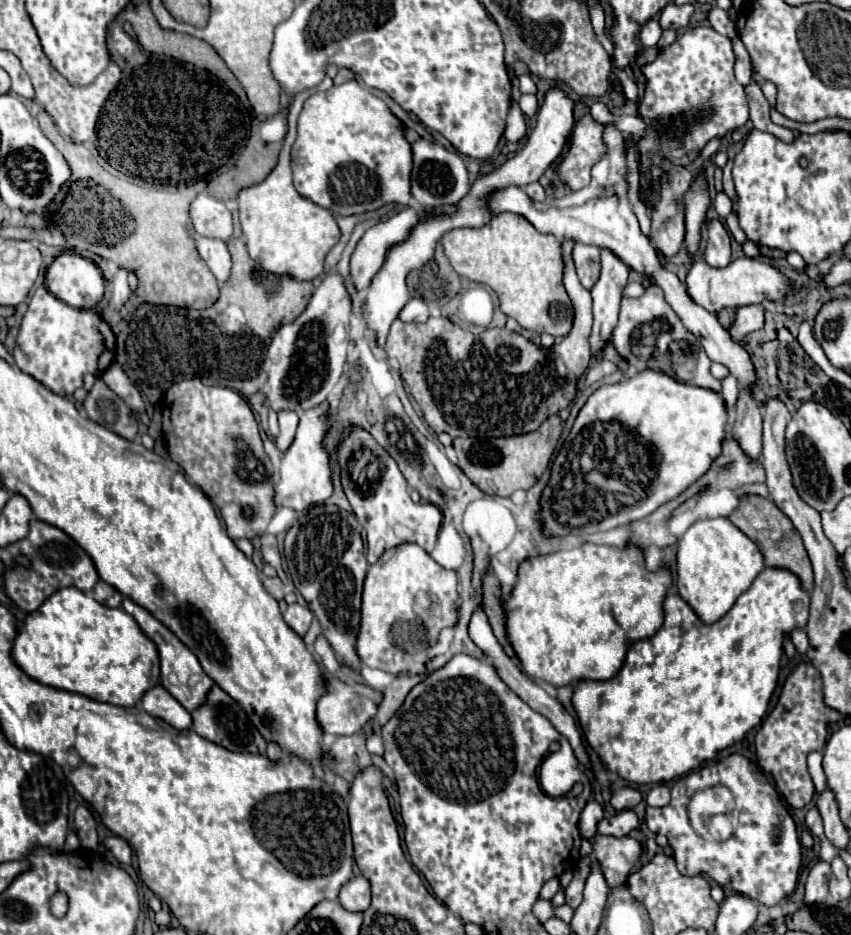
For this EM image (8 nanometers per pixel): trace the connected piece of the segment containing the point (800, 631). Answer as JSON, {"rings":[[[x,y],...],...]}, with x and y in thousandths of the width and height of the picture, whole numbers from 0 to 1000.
{"rings":[[[934,671],[934,673],[929,675],[929,683],[932,683],[932,688],[934,688],[937,696],[939,696],[941,701],[946,701],[946,696],[948,696],[948,692],[951,692],[951,686],[948,686],[948,675],[946,675],[944,671]]]}

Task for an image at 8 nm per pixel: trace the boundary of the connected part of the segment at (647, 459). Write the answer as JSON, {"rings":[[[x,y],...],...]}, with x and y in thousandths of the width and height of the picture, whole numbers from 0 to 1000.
{"rings":[[[753,397],[732,410],[706,412],[683,435],[671,463],[647,495],[647,510],[633,534],[636,568],[643,574],[694,572],[760,553],[774,540],[826,510],[847,484],[854,437],[840,418],[798,410],[774,397]]]}

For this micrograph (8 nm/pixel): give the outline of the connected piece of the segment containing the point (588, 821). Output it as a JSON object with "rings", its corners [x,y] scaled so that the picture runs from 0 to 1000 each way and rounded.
{"rings":[[[694,855],[687,861],[687,865],[683,870],[683,876],[680,876],[680,889],[683,889],[683,893],[687,897],[697,897],[699,891],[702,891],[702,882],[704,882],[706,876],[709,876],[709,863],[699,855]]]}

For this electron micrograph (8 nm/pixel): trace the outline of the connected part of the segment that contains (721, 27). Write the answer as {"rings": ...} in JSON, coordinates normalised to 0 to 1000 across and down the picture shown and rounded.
{"rings":[[[838,5],[833,12],[831,12],[831,22],[833,27],[845,33],[845,35],[852,35],[852,37],[864,37],[864,27],[857,22],[854,14],[850,10],[845,10],[843,5]]]}

